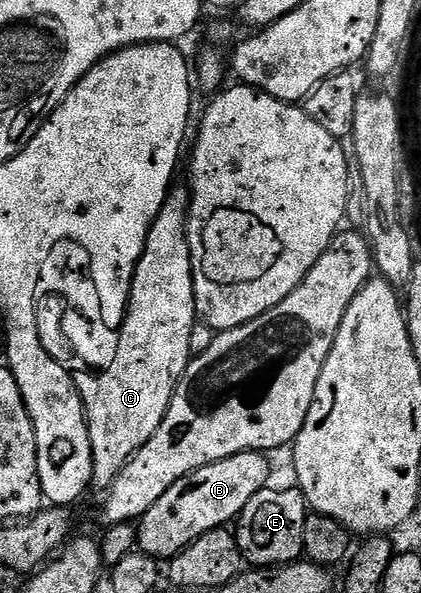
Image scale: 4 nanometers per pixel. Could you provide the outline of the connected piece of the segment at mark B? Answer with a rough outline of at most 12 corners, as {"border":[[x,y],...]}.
{"border":[[259,452],[179,478],[141,516],[138,549],[168,562],[236,521],[270,483]]}

